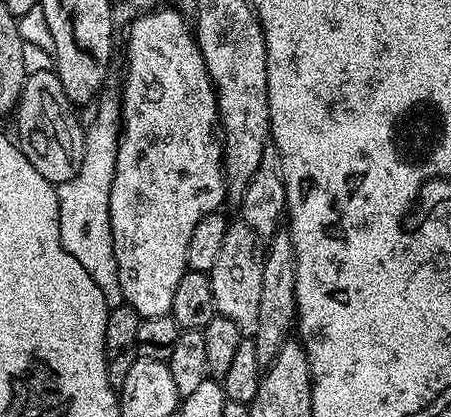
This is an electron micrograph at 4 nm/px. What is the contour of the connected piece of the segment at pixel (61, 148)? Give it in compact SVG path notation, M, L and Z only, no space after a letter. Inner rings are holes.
M54 71L48 73L32 72L23 84L23 94L19 97L17 114L19 125L23 130L17 136L19 149L41 171L44 182L56 187L66 183L78 175L83 158L84 130L71 129L72 106L67 100L63 84L59 81L59 74Z

